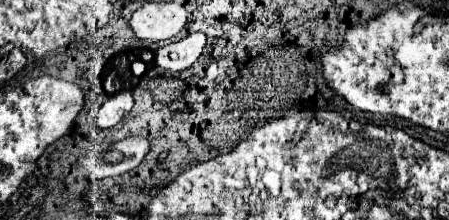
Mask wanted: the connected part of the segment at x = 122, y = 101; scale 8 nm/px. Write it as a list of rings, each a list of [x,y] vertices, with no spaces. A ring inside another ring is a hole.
[[[120,91],[120,93],[108,97],[108,101],[96,113],[96,125],[100,129],[114,127],[132,109],[132,105],[134,105],[134,99],[132,99],[130,91]]]

